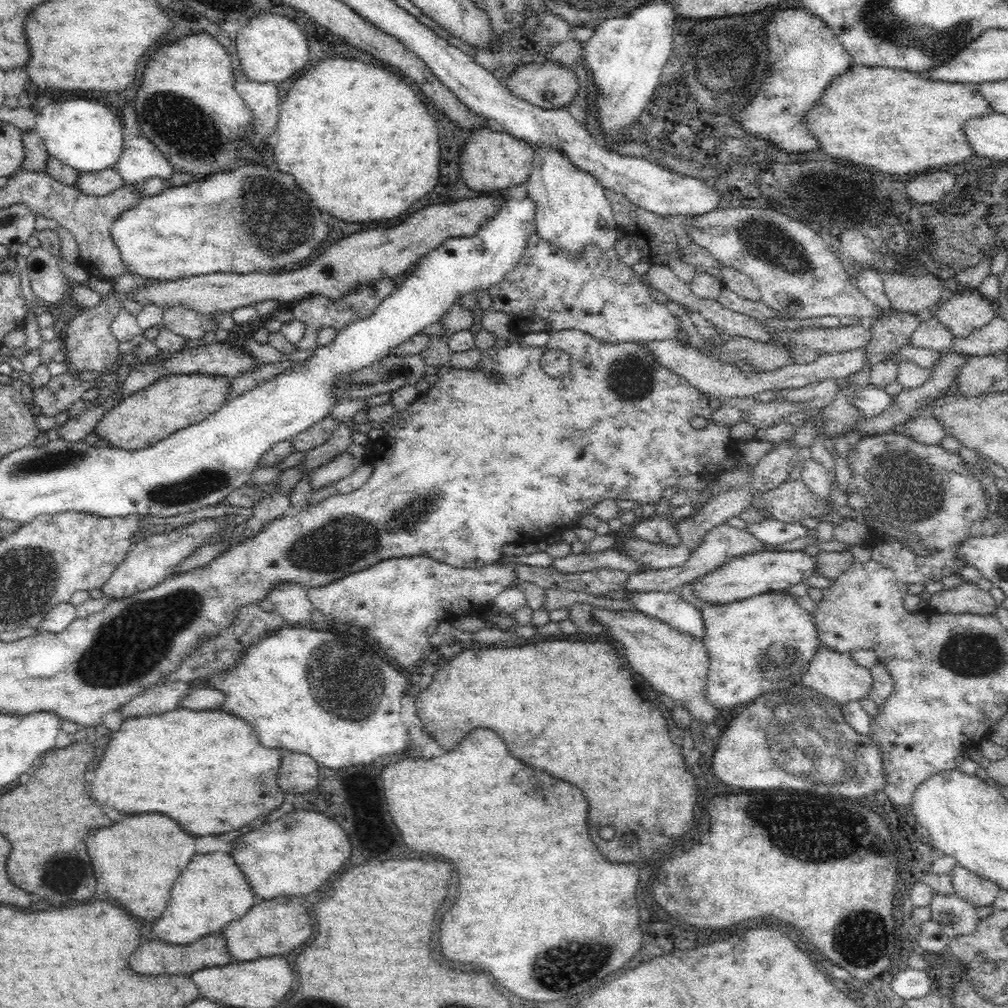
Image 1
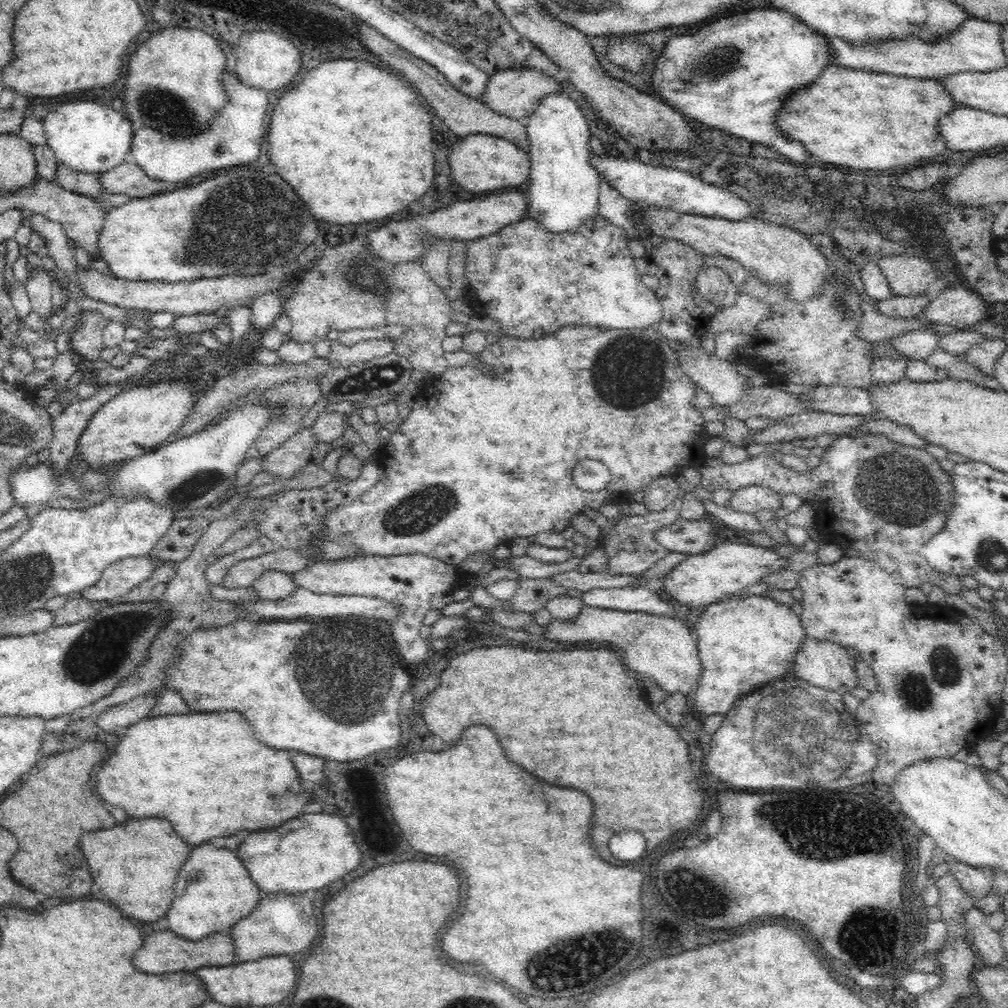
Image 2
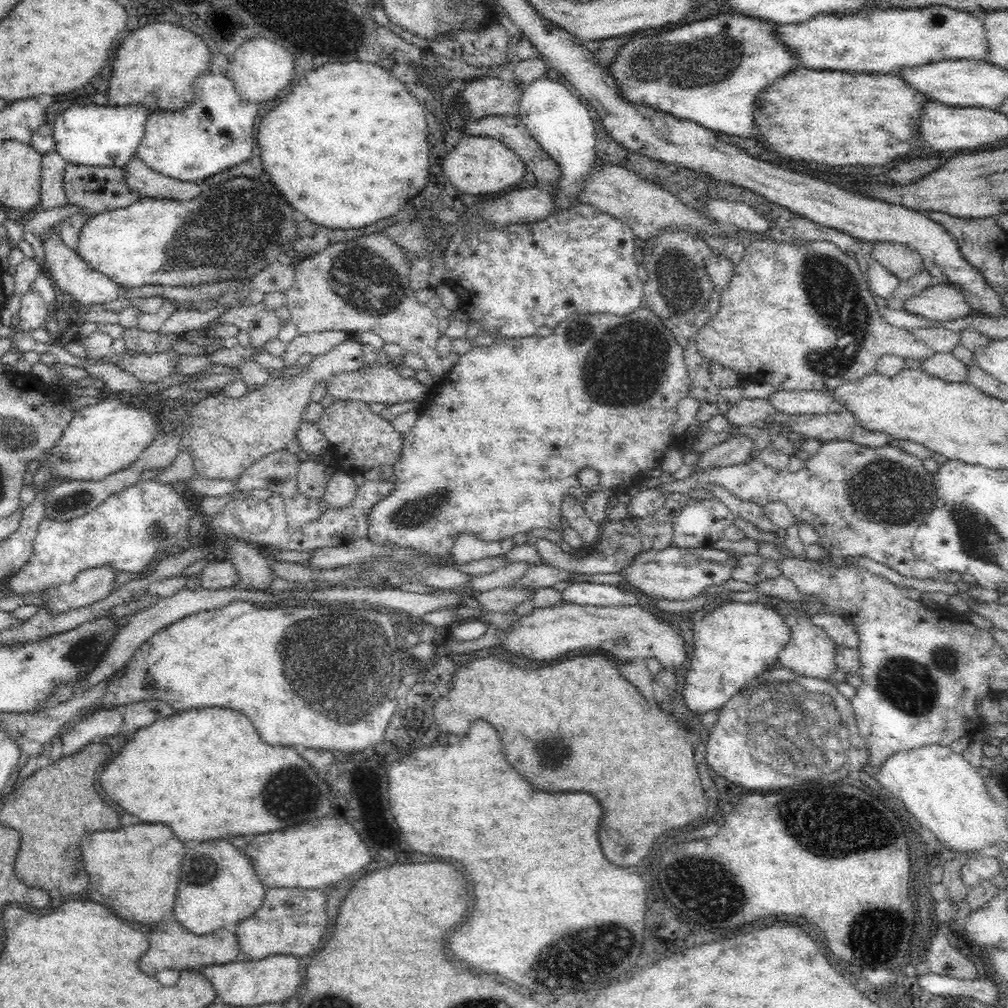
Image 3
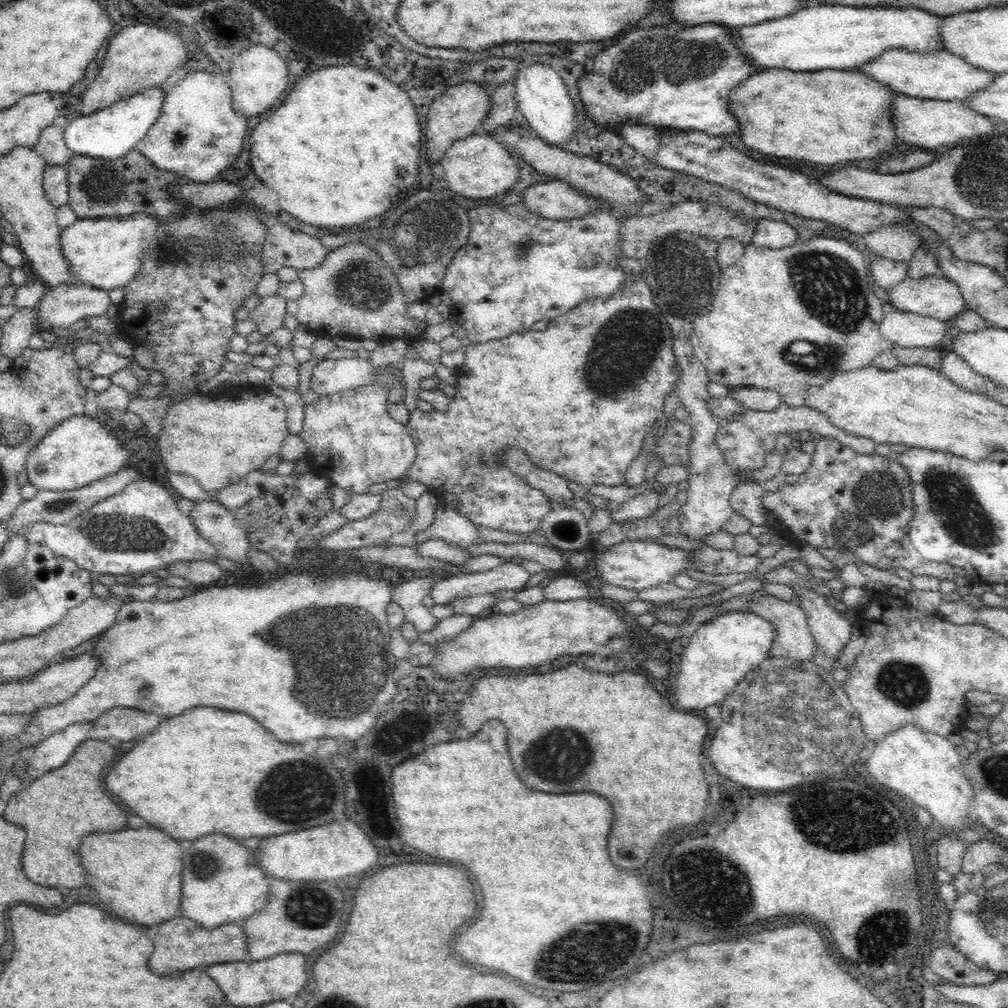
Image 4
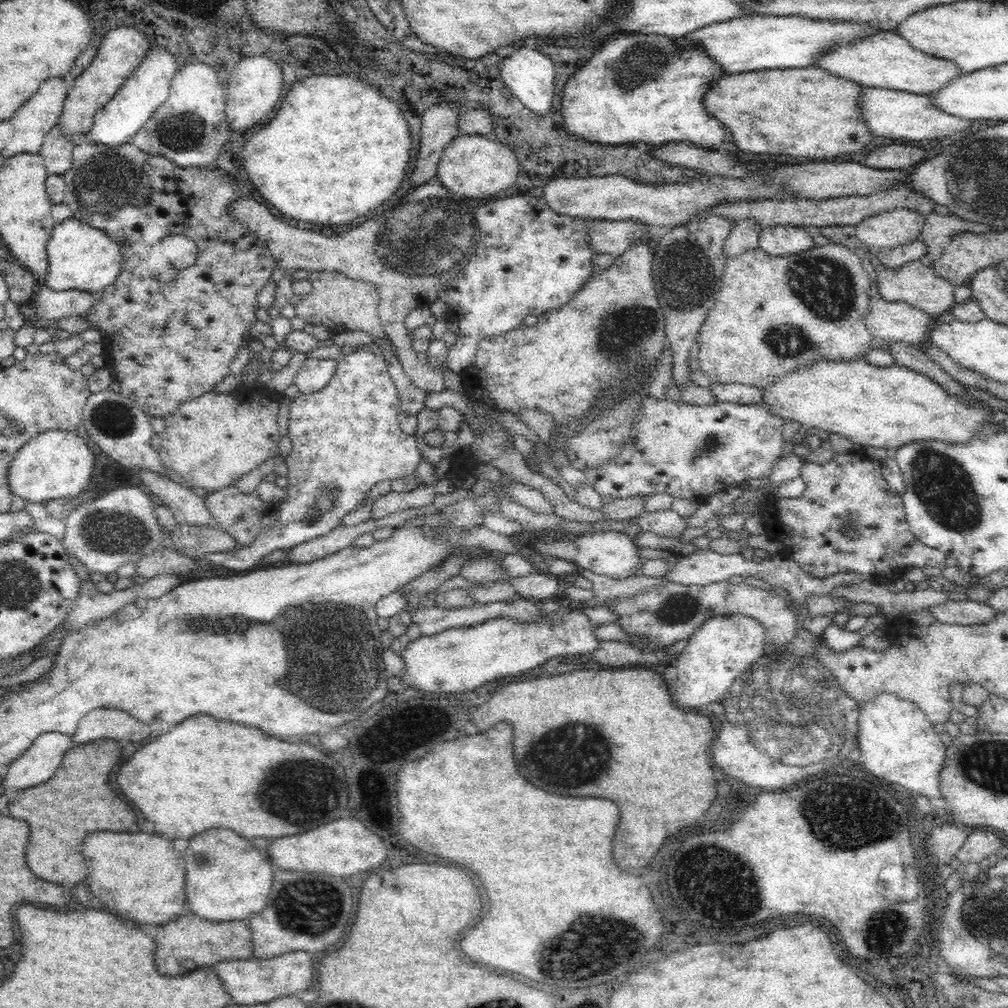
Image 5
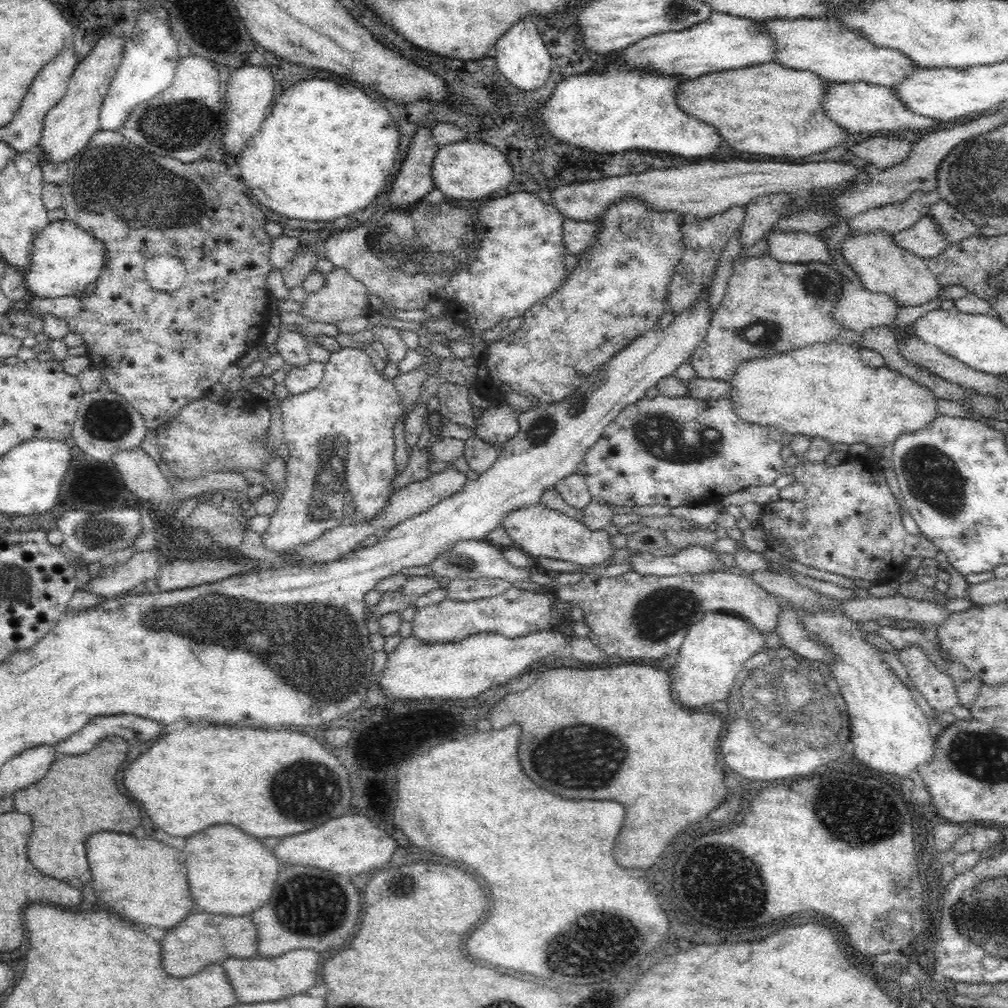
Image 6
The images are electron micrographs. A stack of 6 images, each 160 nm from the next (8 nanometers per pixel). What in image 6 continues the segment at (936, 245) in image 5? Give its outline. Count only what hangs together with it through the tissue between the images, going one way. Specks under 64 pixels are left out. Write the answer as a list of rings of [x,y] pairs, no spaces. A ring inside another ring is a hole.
[[[944,200],[930,208],[929,216],[949,245],[978,235],[978,227]]]

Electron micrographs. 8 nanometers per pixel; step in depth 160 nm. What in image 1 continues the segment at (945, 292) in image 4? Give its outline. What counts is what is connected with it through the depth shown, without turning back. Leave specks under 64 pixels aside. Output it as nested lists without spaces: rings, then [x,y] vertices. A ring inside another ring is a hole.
[[[961,291],[935,310],[935,318],[947,326],[954,337],[965,337],[980,330],[997,316],[996,306],[980,293]]]

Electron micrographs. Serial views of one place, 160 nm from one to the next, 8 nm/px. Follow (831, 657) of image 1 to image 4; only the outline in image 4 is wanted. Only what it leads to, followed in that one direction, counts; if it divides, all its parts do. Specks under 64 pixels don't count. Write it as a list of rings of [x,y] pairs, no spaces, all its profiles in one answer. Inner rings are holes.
[[[772,595],[754,597],[750,611],[770,621],[777,630],[776,644],[784,650],[786,659],[794,662],[814,662],[818,645],[811,633],[806,613],[796,602]]]

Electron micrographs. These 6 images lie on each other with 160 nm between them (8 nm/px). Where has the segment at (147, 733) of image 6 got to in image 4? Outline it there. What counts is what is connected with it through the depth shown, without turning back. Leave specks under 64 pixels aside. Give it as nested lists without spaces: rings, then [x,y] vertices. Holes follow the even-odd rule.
[[[112,708],[95,718],[89,738],[104,740],[112,736],[112,738],[126,742],[138,734],[154,730],[164,718],[166,716],[157,716],[155,712],[149,712],[149,710]]]

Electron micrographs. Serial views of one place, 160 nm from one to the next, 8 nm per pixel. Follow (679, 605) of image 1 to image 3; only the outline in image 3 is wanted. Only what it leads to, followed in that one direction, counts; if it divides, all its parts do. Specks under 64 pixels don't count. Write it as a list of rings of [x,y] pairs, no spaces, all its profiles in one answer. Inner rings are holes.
[[[574,582],[561,592],[566,603],[592,606],[634,606],[638,595],[633,591],[620,589],[618,585],[596,584],[595,582]]]

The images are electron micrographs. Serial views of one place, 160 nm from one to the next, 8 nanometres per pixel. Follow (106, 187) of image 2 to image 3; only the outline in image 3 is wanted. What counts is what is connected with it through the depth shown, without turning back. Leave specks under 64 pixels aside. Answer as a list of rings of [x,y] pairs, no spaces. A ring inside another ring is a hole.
[[[133,157],[122,170],[125,170],[126,185],[143,197],[187,202],[202,190],[202,184],[180,181],[152,171],[140,158]]]

